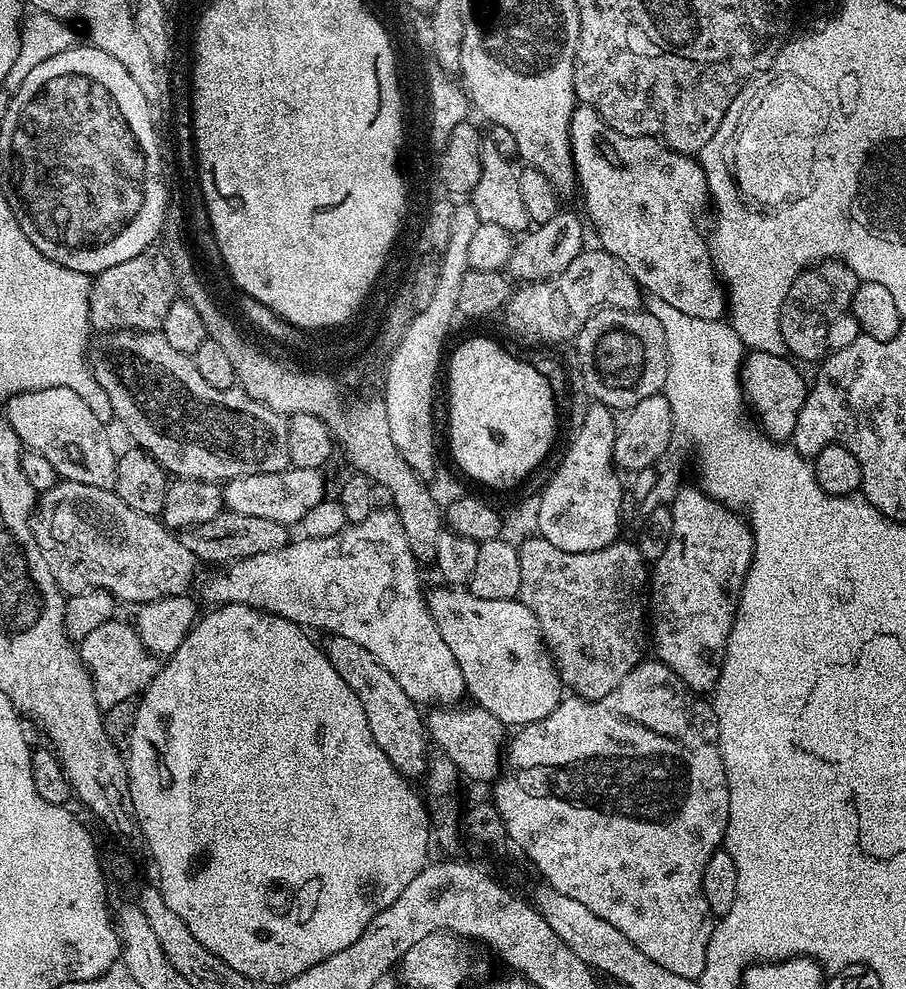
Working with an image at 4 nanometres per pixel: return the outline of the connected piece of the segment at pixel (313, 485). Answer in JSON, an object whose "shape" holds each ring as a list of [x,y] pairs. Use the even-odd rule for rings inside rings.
{"shape":[[[293,468],[274,474],[250,474],[239,476],[223,485],[224,507],[234,514],[246,514],[250,518],[270,518],[289,526],[299,525],[302,518],[313,506],[318,506],[326,498],[324,475],[319,468]]]}

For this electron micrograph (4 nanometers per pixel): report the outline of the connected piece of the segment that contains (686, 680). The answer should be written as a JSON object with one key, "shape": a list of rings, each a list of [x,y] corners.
{"shape":[[[699,486],[681,487],[670,505],[672,529],[666,551],[650,568],[650,640],[656,644],[655,659],[661,660],[681,682],[697,694],[708,694],[715,689],[728,635],[736,617],[736,604],[746,574],[752,565],[752,529],[738,512],[710,498]]]}

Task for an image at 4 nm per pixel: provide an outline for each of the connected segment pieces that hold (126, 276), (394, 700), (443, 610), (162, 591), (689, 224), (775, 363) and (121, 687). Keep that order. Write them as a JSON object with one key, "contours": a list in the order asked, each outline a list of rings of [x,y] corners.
{"contours":[[[[153,246],[142,254],[134,254],[127,262],[118,262],[110,270],[95,273],[88,319],[97,333],[107,334],[121,330],[134,332],[154,332],[160,329],[166,318],[166,310],[178,298],[178,290],[172,284],[172,272],[169,259],[164,250]]],[[[329,635],[323,641],[324,653],[330,658],[334,670],[342,674],[346,686],[358,694],[358,702],[362,702],[362,710],[366,710],[366,718],[370,722],[370,734],[374,734],[374,742],[390,758],[390,762],[398,771],[409,778],[423,777],[428,771],[430,755],[430,737],[426,731],[426,720],[421,709],[408,697],[406,690],[394,682],[390,670],[370,654],[358,642],[350,642],[350,638]]],[[[439,586],[431,593],[427,593],[426,599],[428,609],[432,612],[432,617],[436,619],[438,626],[438,634],[442,634],[442,639],[450,646],[450,654],[454,654],[454,658],[458,662],[458,666],[462,670],[462,678],[464,679],[464,687],[469,697],[473,696],[476,702],[491,702],[493,705],[500,704],[498,712],[501,717],[516,716],[517,725],[523,726],[533,724],[542,718],[546,718],[552,713],[561,702],[562,685],[560,682],[560,673],[556,670],[556,661],[552,659],[544,642],[544,635],[540,633],[538,626],[538,618],[534,618],[534,614],[527,606],[518,598],[515,600],[491,600],[490,598],[478,598],[473,592],[465,590],[460,586]]],[[[61,479],[48,492],[39,497],[38,507],[32,518],[32,533],[36,536],[36,541],[46,558],[46,562],[52,568],[58,586],[68,596],[76,596],[80,592],[87,592],[89,588],[105,588],[111,596],[116,597],[117,601],[124,603],[125,600],[126,603],[132,604],[131,606],[139,606],[148,604],[151,600],[157,600],[163,596],[179,596],[187,593],[189,591],[188,587],[191,584],[193,587],[198,576],[198,571],[196,572],[196,567],[198,567],[197,558],[194,554],[190,554],[190,550],[186,550],[186,546],[182,546],[179,535],[173,529],[166,527],[157,517],[147,516],[138,510],[130,510],[130,506],[126,506],[126,502],[122,502],[122,498],[118,498],[115,490],[99,488],[98,486],[86,486],[82,482]]],[[[580,102],[577,103],[572,121],[570,122],[570,146],[572,147],[572,161],[576,167],[576,183],[578,192],[584,195],[584,208],[588,211],[586,215],[587,223],[596,231],[596,236],[600,239],[599,247],[610,253],[624,263],[624,269],[633,276],[636,283],[640,285],[645,293],[651,294],[655,299],[662,302],[670,302],[670,306],[674,306],[678,310],[682,310],[682,314],[690,314],[690,318],[706,318],[707,320],[719,320],[726,312],[726,288],[718,279],[717,273],[712,266],[712,257],[708,251],[708,241],[705,233],[700,233],[700,228],[696,225],[696,215],[704,208],[704,203],[709,203],[708,183],[706,182],[706,174],[700,169],[699,159],[693,158],[687,152],[676,152],[668,147],[663,140],[654,136],[631,136],[630,134],[622,134],[618,130],[614,130],[607,122],[598,114],[598,110],[594,110],[590,105]]],[[[749,351],[740,370],[740,387],[744,389],[747,407],[754,416],[756,411],[755,419],[762,425],[763,431],[777,442],[787,441],[791,437],[798,422],[798,410],[802,410],[809,389],[806,380],[804,384],[799,370],[795,368],[797,365],[787,355],[784,356],[776,352]]],[[[120,619],[102,622],[78,644],[80,657],[92,675],[94,698],[102,710],[139,697],[162,667],[161,661],[144,647],[135,627]]]]}

